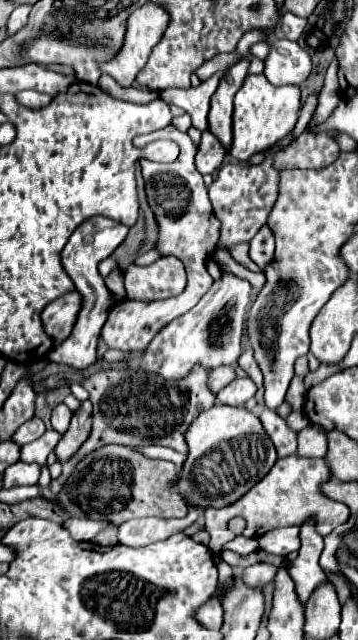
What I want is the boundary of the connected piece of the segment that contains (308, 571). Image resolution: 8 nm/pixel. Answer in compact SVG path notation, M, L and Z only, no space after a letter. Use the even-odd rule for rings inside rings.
M304 521L304 525L300 525L300 539L302 539L302 547L298 551L298 557L292 563L288 563L286 569L296 585L296 595L300 597L300 603L306 605L312 591L318 585L326 583L328 579L318 563L320 553L324 549L324 541L320 533L316 533L314 521Z

